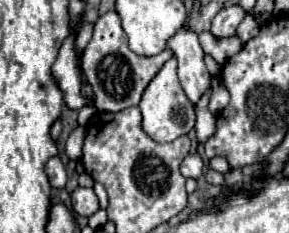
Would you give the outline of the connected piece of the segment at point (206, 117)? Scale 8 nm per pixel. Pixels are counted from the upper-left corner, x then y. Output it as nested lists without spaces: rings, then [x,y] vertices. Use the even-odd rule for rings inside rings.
[[[207,92],[205,98],[201,98],[201,102],[195,106],[195,114],[197,114],[197,124],[195,124],[197,142],[207,142],[215,134],[215,116],[207,110],[209,96],[211,96],[211,92]]]

